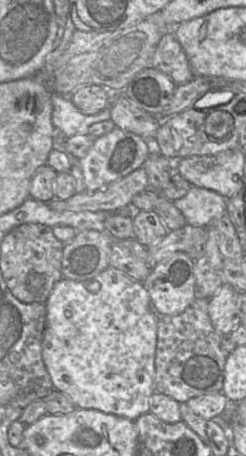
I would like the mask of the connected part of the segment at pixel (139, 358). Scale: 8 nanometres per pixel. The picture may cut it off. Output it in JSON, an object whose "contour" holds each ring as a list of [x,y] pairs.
{"contour":[[[108,266],[92,279],[60,279],[46,305],[42,360],[54,389],[65,394],[77,408],[96,409],[135,421],[150,410],[154,391],[155,354],[159,315],[153,309],[144,283]]]}

